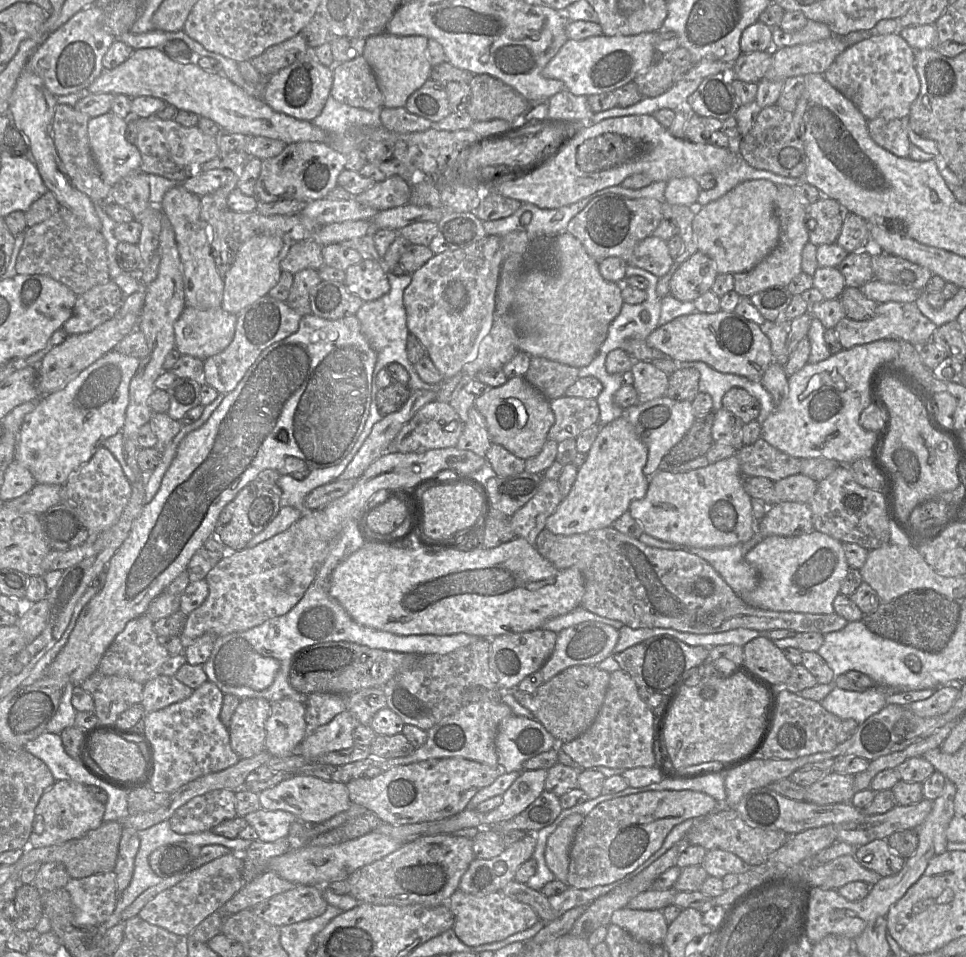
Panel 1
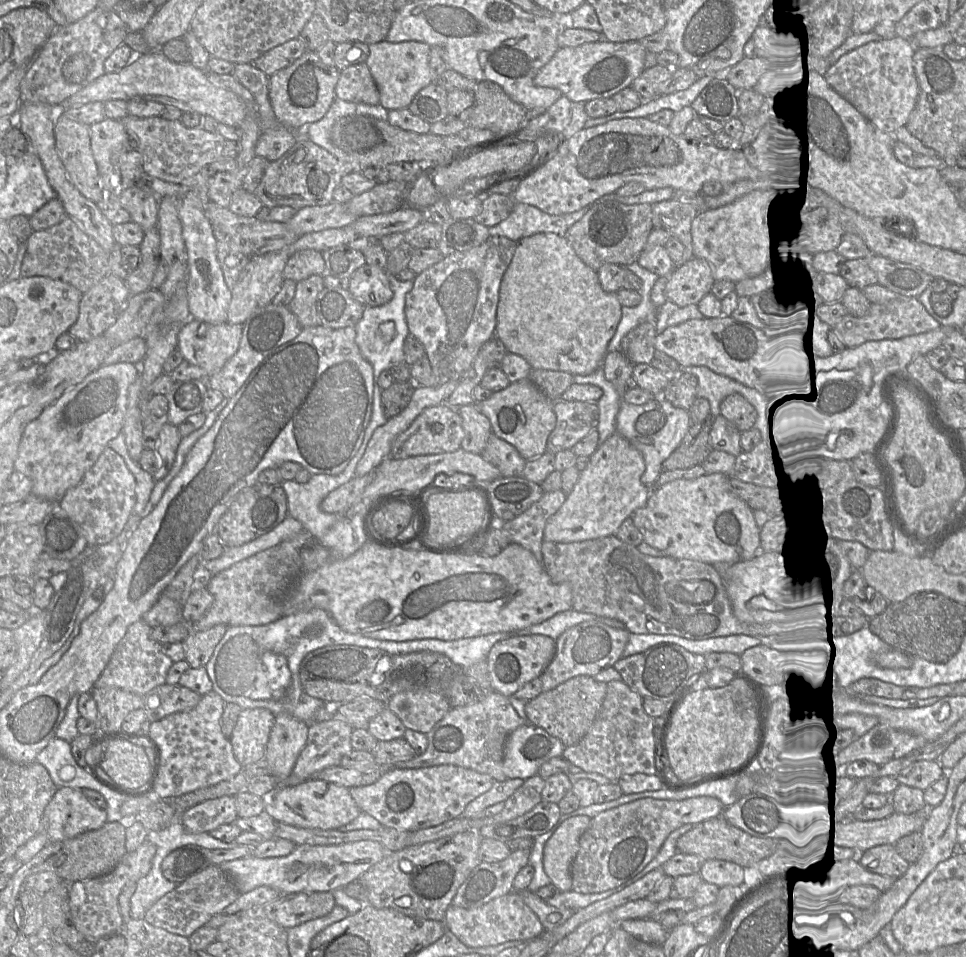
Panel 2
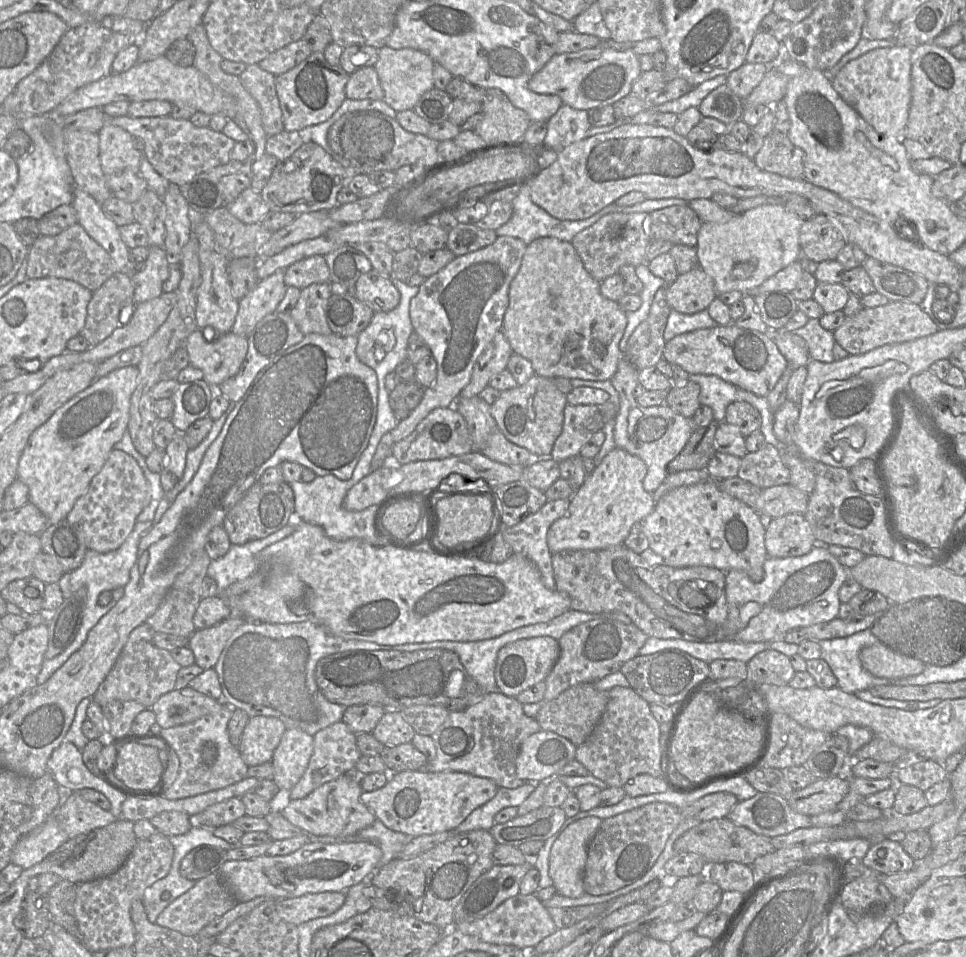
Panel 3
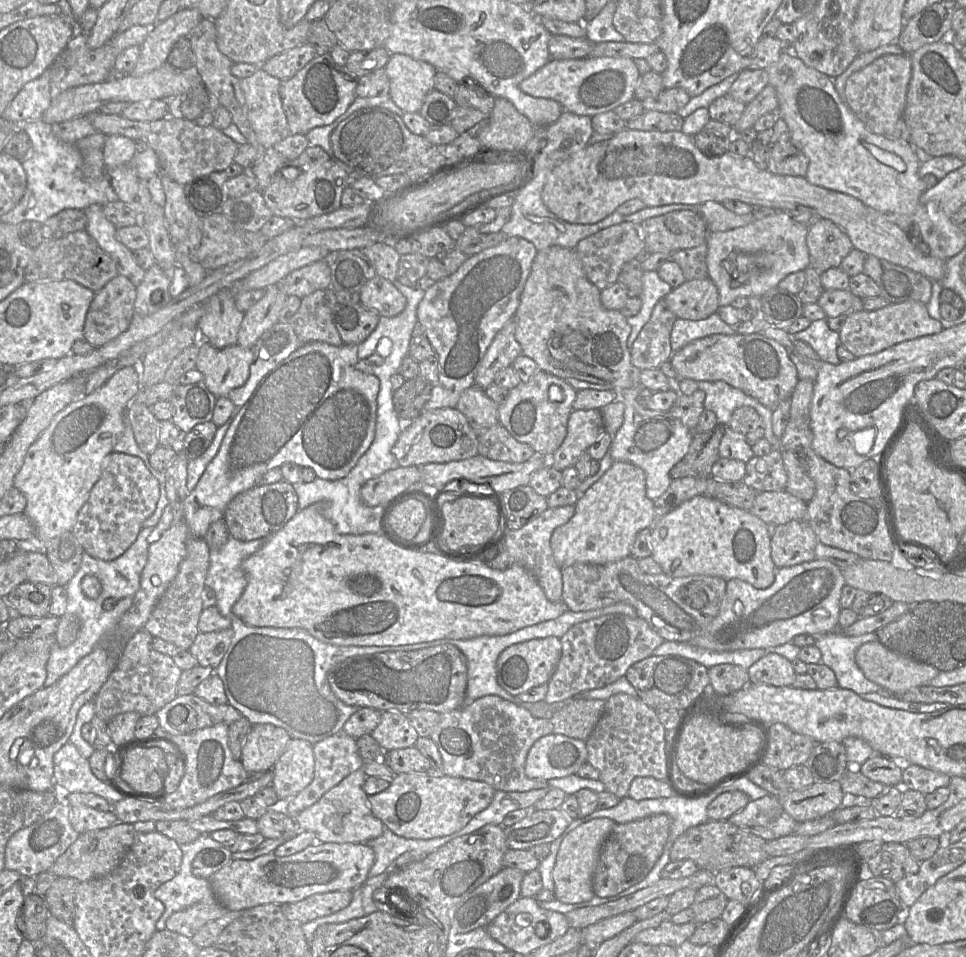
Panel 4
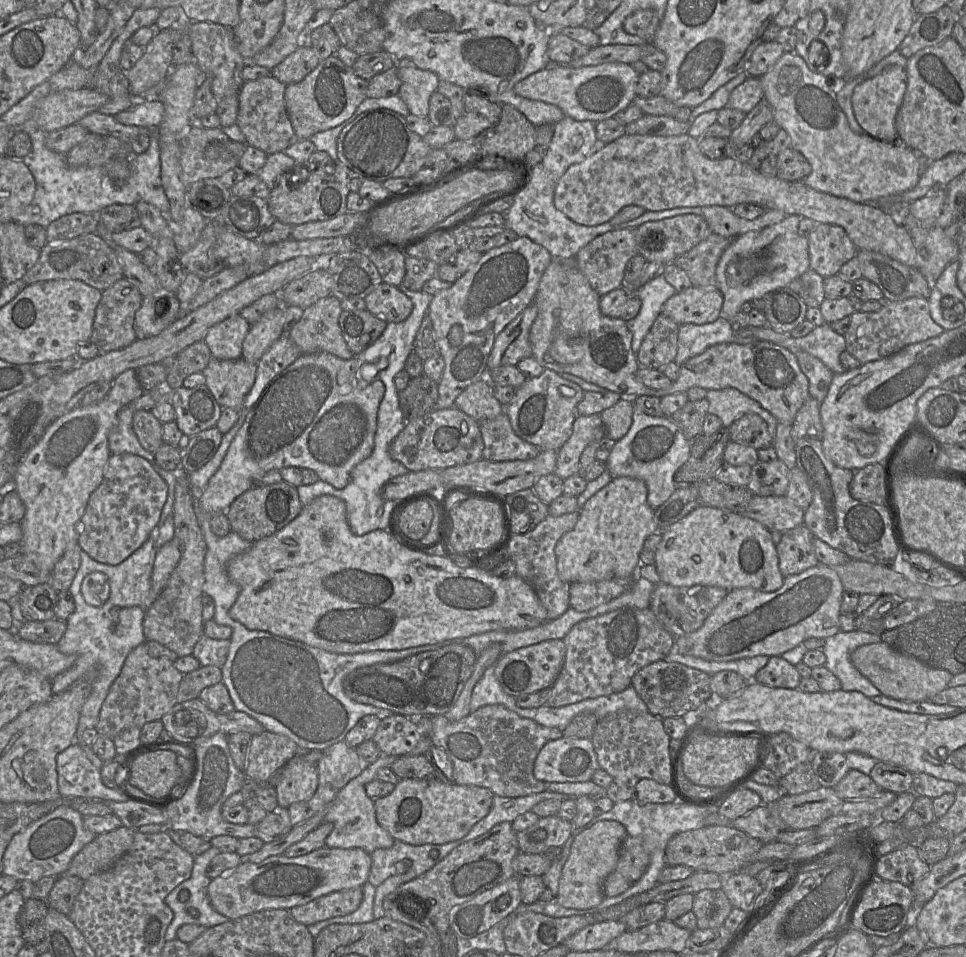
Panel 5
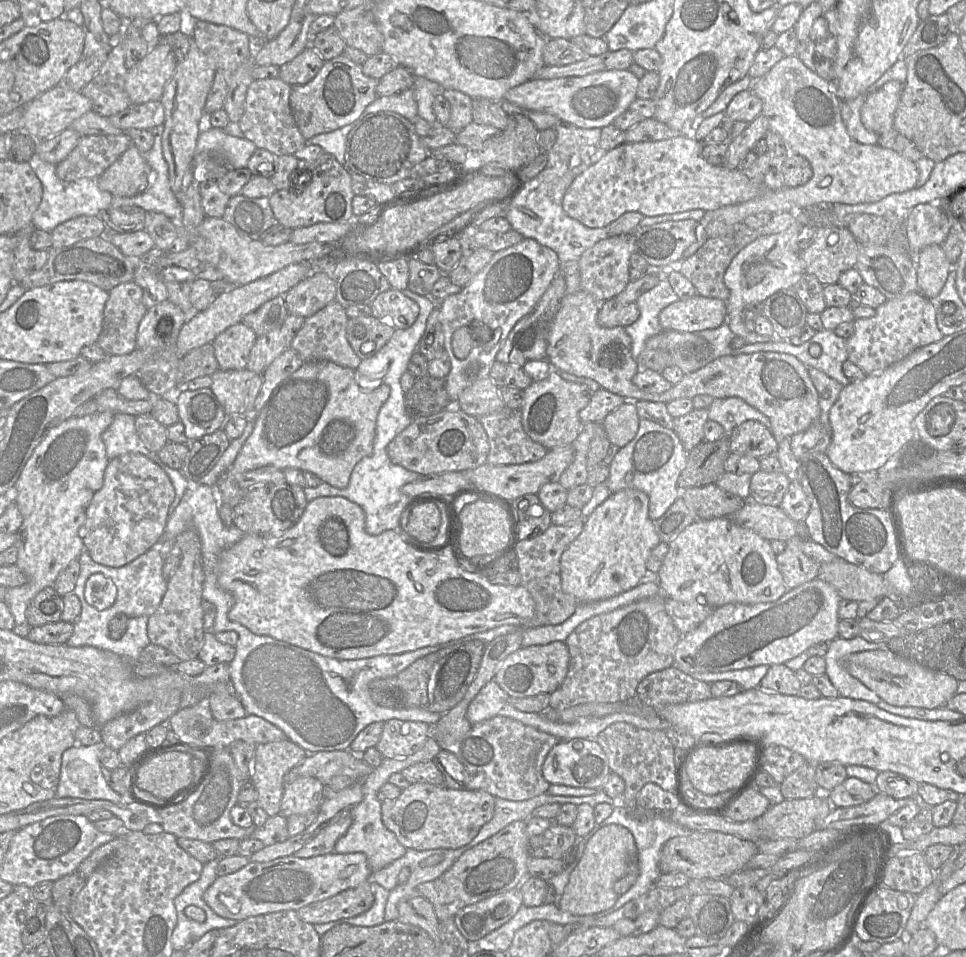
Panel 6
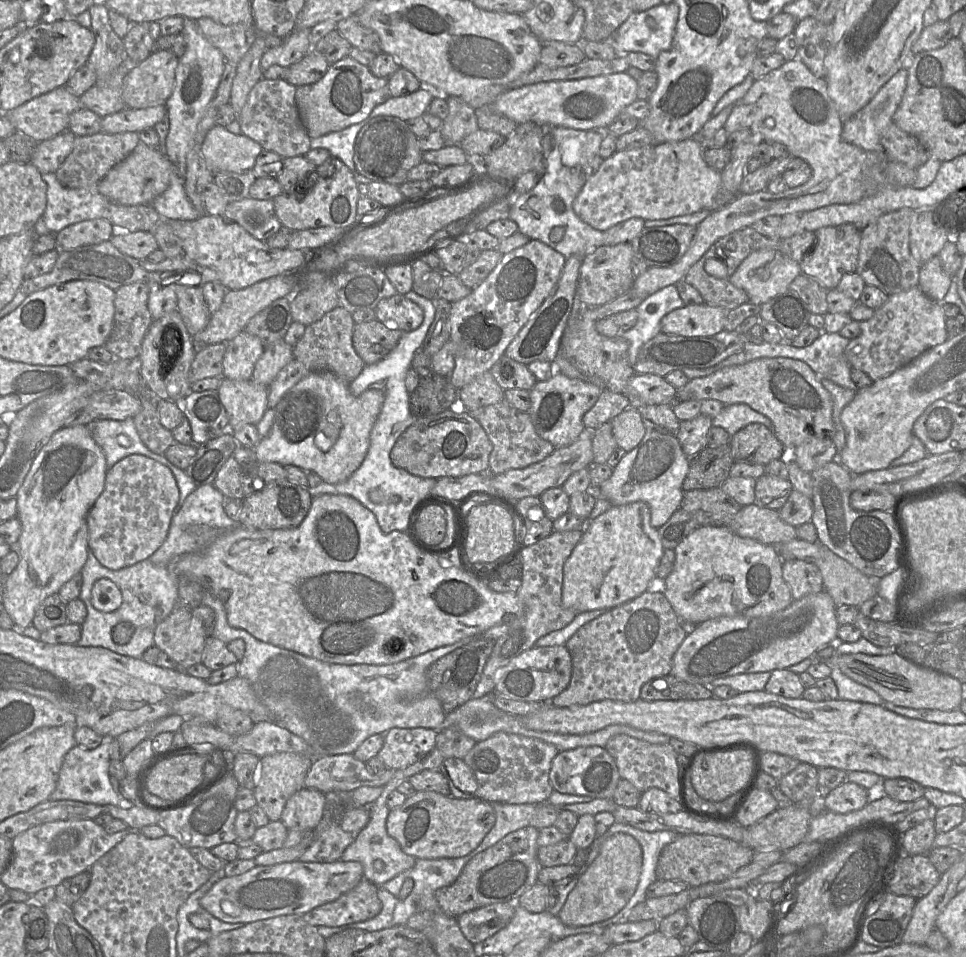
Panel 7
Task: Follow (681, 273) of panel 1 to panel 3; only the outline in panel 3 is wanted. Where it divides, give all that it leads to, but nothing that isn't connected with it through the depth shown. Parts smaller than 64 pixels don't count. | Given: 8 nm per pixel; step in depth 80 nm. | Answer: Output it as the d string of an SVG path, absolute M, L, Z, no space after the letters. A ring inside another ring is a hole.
M697 266L666 287L667 303L672 310L682 314L694 314L707 310L717 297L713 279Z

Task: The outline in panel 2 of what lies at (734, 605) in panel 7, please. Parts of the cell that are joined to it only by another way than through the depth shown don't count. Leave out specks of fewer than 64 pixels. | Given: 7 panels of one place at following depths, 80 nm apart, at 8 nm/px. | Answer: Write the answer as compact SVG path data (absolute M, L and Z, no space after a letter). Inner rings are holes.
M722 473L705 474L694 479L677 479L655 487L646 505L634 511L631 518L643 534L644 541L663 551L664 556L696 560L711 565L732 565L750 560L761 551L760 528L755 521L753 510L732 492L730 477Z

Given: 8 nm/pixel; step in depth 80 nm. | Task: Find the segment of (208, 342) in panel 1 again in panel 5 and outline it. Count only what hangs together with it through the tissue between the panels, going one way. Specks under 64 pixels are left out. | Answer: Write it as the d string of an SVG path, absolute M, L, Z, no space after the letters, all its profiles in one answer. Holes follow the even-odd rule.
M212 357L201 373L206 379L205 385L221 407L240 410L255 383L256 367L256 364L252 364L242 357L235 360L219 360Z

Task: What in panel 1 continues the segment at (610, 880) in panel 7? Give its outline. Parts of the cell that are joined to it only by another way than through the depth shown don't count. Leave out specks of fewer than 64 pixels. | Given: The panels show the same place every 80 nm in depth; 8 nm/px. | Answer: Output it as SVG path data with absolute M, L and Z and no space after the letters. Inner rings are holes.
M572 814L565 818L549 836L545 847L545 862L555 878L566 883L569 868L569 854L575 834L584 816Z

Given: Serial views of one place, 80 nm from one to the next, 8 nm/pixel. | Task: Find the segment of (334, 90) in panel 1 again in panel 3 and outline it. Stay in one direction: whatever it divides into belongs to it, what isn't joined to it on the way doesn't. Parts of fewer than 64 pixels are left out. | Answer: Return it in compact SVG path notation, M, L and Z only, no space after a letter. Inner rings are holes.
M373 66L360 68L349 75L345 95L355 100L383 100L384 91Z

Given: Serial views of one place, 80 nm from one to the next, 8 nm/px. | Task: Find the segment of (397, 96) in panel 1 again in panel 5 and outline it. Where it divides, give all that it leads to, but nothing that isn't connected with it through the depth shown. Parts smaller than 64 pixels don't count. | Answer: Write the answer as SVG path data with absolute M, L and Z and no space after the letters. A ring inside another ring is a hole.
M414 65L397 67L401 87L398 95L407 105L410 114L427 117L429 99L437 91L439 78L431 71L422 70Z

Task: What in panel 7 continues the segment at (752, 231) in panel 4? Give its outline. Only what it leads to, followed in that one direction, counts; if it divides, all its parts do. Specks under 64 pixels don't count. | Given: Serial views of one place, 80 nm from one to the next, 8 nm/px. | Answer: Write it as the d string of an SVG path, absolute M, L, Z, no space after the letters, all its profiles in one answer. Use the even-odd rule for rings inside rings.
M761 249L747 256L729 278L729 281L748 294L749 303L762 305L789 290L790 284L800 274L800 263L790 259L778 249Z

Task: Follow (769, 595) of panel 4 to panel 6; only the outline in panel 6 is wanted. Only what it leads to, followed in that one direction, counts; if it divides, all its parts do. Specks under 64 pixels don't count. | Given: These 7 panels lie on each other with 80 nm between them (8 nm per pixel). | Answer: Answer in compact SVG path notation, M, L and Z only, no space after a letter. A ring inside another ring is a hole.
M817 577L788 590L774 602L725 604L714 609L696 629L682 635L672 666L691 675L784 664L815 644L839 637L840 600L835 588Z

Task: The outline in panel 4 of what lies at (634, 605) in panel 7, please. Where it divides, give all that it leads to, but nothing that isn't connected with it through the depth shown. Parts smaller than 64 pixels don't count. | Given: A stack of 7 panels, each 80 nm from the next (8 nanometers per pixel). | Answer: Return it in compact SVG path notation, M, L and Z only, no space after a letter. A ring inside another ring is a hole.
M608 614L574 625L560 638L560 641L562 644L561 657L548 681L549 689L544 699L549 704L567 702L586 691L613 683L625 676L631 665L653 655L654 650L665 640L641 617L631 618L623 614Z

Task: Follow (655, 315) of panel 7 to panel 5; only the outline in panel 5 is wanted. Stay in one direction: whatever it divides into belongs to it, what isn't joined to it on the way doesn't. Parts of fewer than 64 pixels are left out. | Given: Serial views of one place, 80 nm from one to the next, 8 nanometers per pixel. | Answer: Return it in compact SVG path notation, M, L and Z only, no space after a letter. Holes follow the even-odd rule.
M660 275L642 285L635 294L630 294L641 301L638 315L625 322L632 333L631 348L635 355L655 319L661 313L663 304L676 293L675 288Z

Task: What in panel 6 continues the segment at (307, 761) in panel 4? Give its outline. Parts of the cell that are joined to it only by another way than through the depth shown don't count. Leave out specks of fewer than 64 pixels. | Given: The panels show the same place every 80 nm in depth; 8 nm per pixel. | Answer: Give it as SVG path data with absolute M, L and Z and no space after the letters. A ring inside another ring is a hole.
M300 776L292 781L287 781L284 786L283 797L281 800L280 813L284 817L293 814L307 814L317 812L325 798L325 786L314 777Z

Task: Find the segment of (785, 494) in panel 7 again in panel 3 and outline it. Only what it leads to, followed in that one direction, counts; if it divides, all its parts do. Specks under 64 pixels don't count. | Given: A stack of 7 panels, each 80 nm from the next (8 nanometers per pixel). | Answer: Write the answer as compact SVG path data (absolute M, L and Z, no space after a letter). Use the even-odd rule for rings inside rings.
M769 443L741 458L737 477L761 489L790 484L790 471L779 449Z

